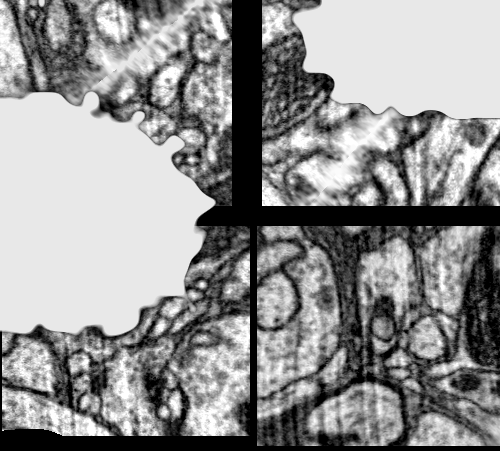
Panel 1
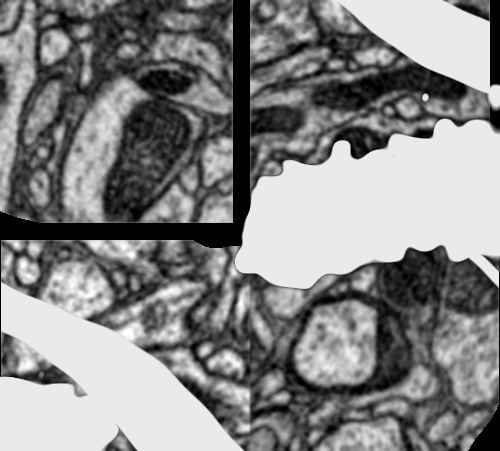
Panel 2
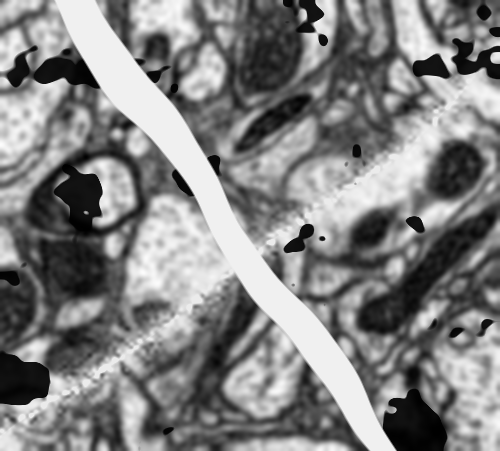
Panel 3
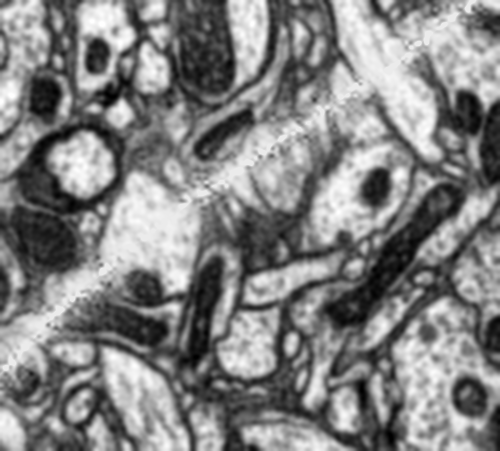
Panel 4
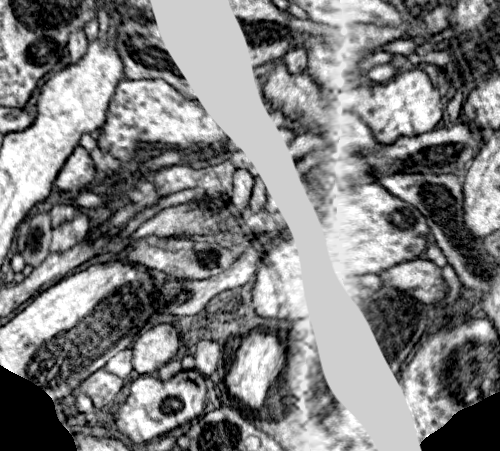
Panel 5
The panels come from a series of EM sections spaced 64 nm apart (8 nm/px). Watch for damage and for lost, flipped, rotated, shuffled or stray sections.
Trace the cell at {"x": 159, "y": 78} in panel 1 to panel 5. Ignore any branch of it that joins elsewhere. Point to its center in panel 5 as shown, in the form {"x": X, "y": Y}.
{"x": 0, "y": 117}

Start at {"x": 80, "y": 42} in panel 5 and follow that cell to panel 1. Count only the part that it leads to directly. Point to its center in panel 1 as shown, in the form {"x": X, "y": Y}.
{"x": 190, "y": 141}

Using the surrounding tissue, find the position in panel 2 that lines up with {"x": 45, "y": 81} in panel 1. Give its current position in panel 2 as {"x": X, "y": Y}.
{"x": 81, "y": 81}

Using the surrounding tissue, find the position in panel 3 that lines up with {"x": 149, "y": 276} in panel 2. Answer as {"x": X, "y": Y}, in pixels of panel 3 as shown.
{"x": 192, "y": 424}

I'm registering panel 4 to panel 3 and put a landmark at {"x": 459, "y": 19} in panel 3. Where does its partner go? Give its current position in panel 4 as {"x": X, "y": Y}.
{"x": 403, "y": 9}

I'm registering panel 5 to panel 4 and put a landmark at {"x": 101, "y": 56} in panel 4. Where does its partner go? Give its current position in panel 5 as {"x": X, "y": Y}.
{"x": 168, "y": 403}

